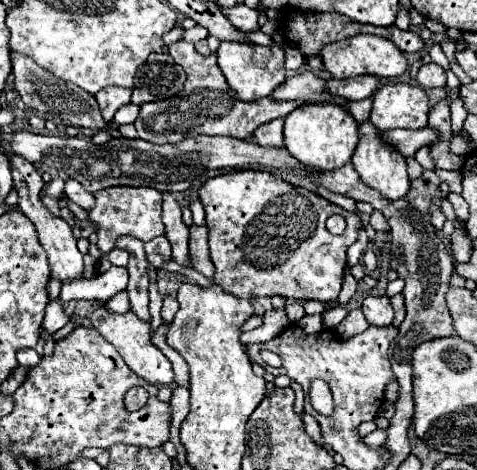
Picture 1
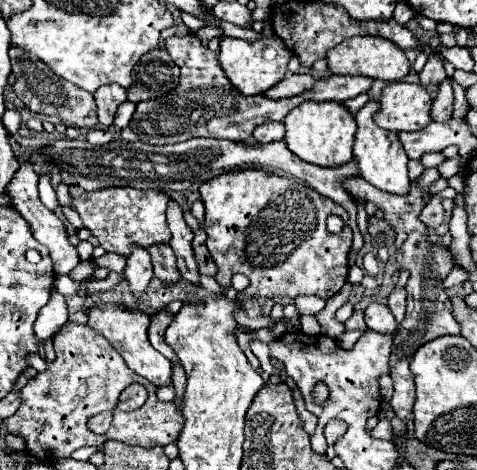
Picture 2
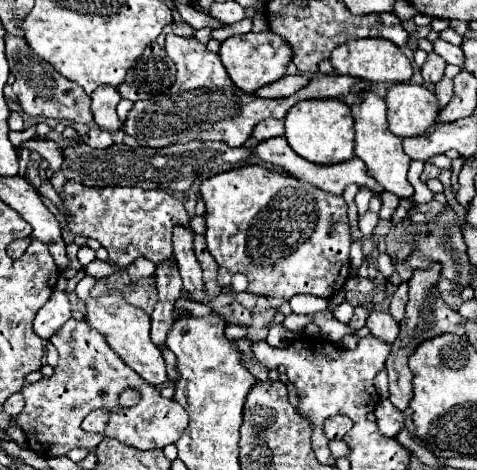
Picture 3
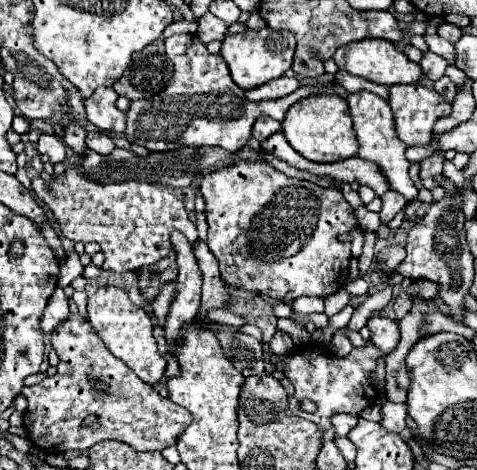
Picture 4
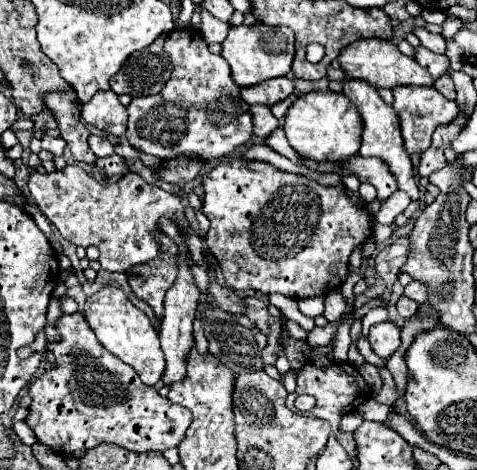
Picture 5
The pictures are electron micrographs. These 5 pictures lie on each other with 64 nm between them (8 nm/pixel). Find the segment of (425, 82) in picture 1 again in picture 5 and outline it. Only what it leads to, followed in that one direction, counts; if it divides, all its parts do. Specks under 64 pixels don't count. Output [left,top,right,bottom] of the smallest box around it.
[414,46,448,80]

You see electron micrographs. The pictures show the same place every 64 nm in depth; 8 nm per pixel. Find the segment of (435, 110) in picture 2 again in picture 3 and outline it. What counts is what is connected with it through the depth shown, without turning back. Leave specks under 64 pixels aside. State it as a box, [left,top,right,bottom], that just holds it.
[434,76,454,108]

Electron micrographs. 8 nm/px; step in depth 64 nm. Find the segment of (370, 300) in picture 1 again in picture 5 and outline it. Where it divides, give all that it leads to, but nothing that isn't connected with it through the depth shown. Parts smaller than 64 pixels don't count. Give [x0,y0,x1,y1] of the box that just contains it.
[368,322,400,360]

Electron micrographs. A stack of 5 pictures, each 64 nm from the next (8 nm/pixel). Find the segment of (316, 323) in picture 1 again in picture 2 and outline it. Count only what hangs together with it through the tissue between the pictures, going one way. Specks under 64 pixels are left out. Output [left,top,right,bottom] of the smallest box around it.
[300,315,321,336]

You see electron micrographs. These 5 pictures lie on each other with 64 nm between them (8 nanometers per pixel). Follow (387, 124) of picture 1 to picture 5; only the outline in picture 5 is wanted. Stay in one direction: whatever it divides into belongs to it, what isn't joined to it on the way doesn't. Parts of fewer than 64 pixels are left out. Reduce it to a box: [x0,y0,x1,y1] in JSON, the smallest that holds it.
[392,86,458,154]

